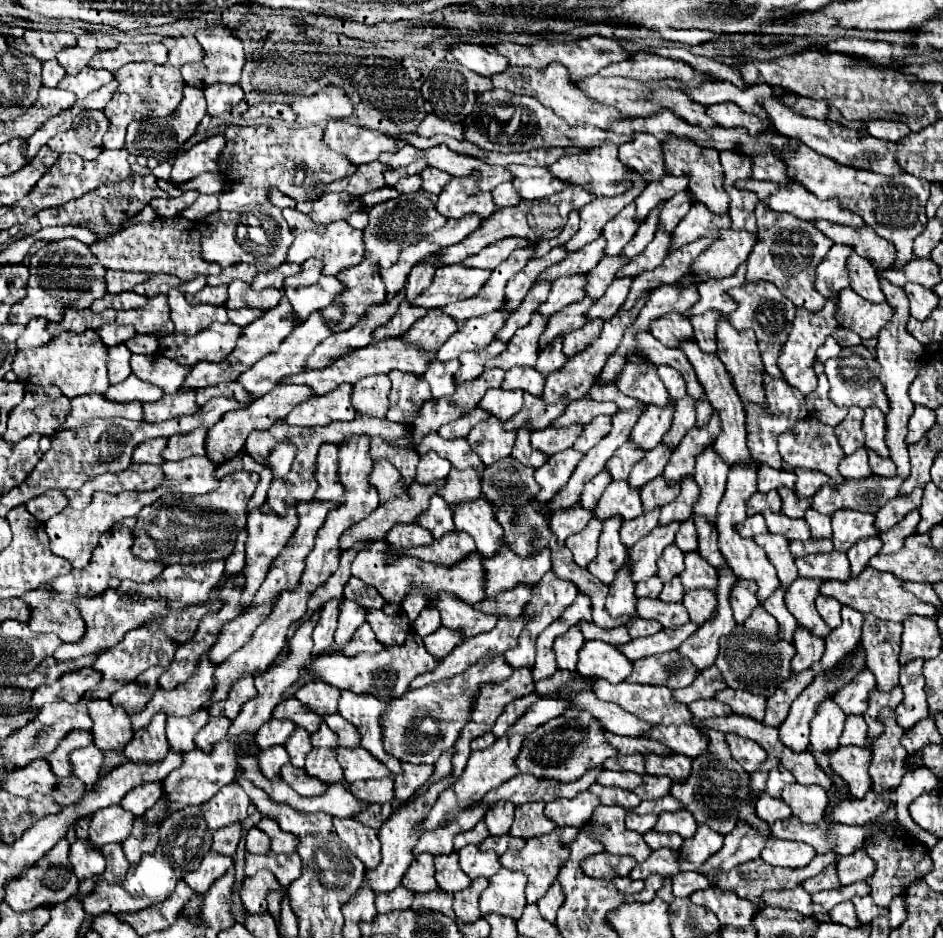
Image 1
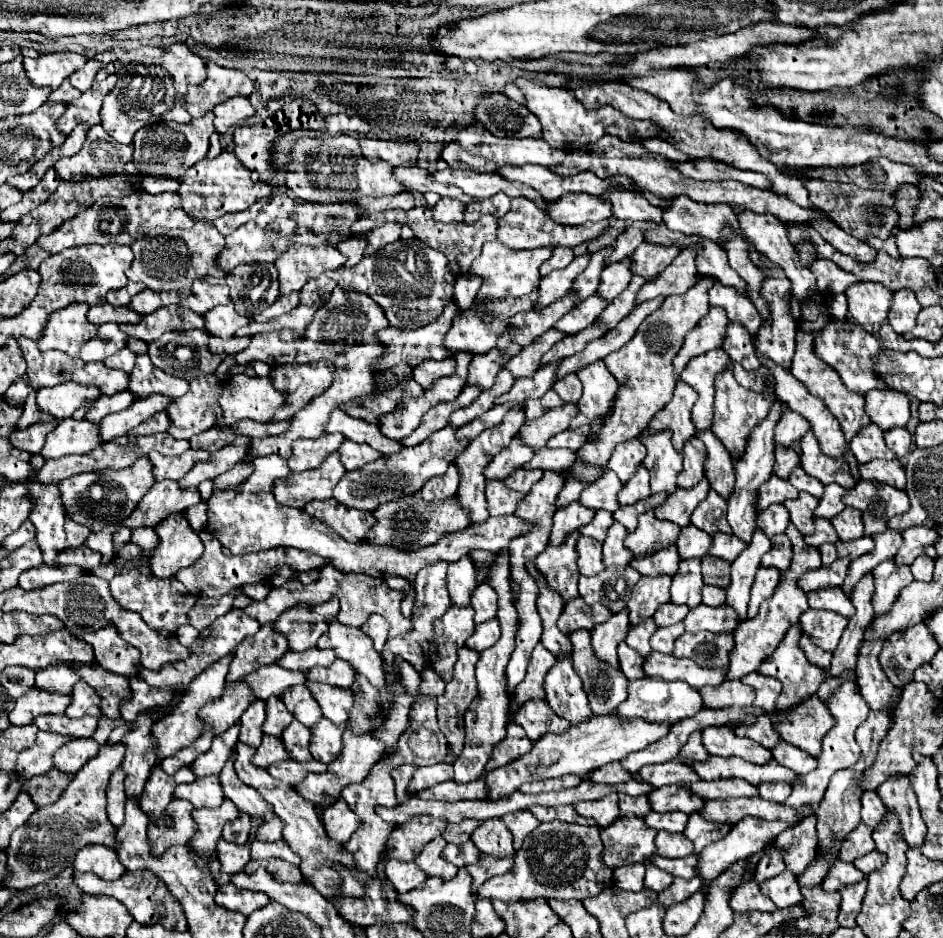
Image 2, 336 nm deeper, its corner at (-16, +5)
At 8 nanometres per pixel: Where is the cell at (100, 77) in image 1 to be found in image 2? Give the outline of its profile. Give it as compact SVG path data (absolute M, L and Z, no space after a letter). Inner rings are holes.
M112 73L108 75L104 81L94 81L92 87L88 91L82 93L80 99L74 99L66 113L56 121L58 129L64 131L64 135L68 135L78 123L90 123L96 125L100 123L100 107L102 107L102 99L108 91L114 89L118 77Z

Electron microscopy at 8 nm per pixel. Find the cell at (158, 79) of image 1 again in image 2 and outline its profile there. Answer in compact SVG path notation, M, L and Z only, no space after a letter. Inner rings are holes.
M132 75L132 79L124 79L124 83L118 83L108 93L108 97L104 97L108 107L100 109L102 125L112 139L116 139L124 145L132 145L134 133L144 125L170 123L170 121L188 123L190 115L188 115L188 111L184 111L184 93L186 93L184 85L178 85L170 75L166 75L166 77Z

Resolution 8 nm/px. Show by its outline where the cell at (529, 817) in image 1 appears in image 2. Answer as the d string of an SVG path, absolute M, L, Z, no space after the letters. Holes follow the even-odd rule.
M532 805L528 809L536 819L540 821L554 821L558 819L558 813L556 813L556 807L542 807L542 805Z

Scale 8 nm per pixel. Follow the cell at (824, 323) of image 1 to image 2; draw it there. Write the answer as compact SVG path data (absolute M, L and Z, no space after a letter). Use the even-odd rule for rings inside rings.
M776 401L768 415L756 425L756 429L752 429L748 441L746 441L746 449L744 455L740 457L740 461L734 463L734 471L736 471L736 487L734 493L728 499L728 523L732 527L732 533L742 539L742 541L750 541L752 533L756 529L754 525L754 517L756 517L756 509L754 509L754 501L756 501L756 493L758 487L772 475L772 465L774 465L774 427L780 421L780 415L788 409L788 405L784 405L782 401Z

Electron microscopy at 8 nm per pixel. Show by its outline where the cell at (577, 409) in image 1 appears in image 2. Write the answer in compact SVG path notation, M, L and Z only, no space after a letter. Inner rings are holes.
M582 425L580 429L576 429L576 431L564 431L564 433L558 433L556 437L552 437L550 441L548 441L548 447L550 449L556 449L556 447L568 447L568 449L574 449L574 451L578 451L582 445L584 445L584 439L588 437L588 433L590 433L590 425Z

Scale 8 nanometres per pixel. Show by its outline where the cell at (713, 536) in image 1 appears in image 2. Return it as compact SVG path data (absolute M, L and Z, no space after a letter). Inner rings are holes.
M698 431L696 437L706 445L704 471L710 481L710 487L720 497L728 499L734 489L734 465L728 449L720 445L720 439L712 431Z

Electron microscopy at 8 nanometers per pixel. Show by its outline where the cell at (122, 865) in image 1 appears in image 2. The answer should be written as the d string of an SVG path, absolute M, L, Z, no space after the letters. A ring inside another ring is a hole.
M106 741L104 745L100 745L98 755L88 759L84 769L80 769L80 773L72 777L72 783L66 787L62 797L56 803L32 813L32 817L12 833L10 847L6 849L8 867L12 869L8 885L12 885L14 889L30 889L38 883L54 879L58 873L62 873L62 869L70 867L76 853L90 843L100 843L112 849L118 847L116 829L114 825L110 825L104 813L104 793L110 775L122 765L126 749L126 743L122 741Z

